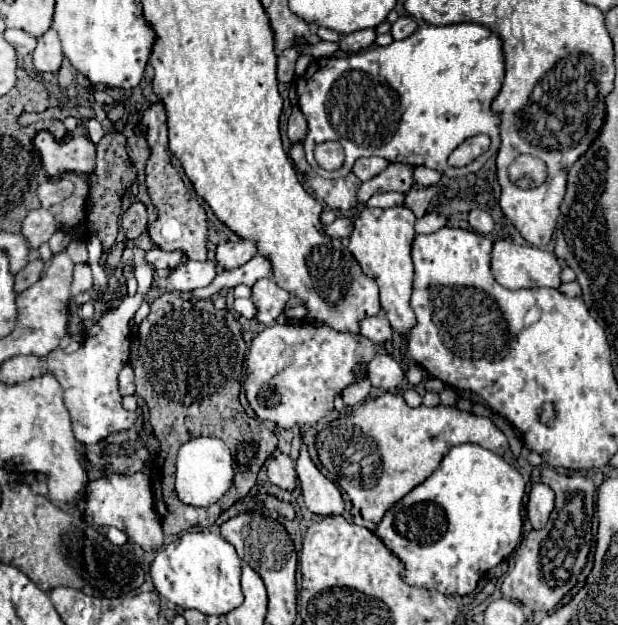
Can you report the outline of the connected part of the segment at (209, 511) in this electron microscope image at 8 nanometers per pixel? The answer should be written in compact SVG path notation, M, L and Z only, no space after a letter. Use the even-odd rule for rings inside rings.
M176 291L164 293L150 303L150 313L140 323L140 349L138 351L140 351L140 358L134 367L136 395L146 401L148 411L150 411L152 431L160 439L160 445L162 445L156 467L150 473L154 499L156 499L156 511L160 515L162 529L166 535L178 535L178 533L190 531L194 527L210 527L216 523L216 519L220 517L222 511L226 511L238 499L248 495L248 491L256 483L256 475L258 475L260 467L276 451L276 435L270 429L266 429L258 419L248 417L244 407L238 401L240 375L242 375L242 365L244 365L244 355L246 355L242 327L230 311L216 309L210 299L194 299L194 311L192 311L190 299L182 299ZM188 431L204 431L202 435L216 435L216 437L224 439L224 443L230 447L232 453L236 453L234 485L218 503L214 503L206 509L188 507L188 505L180 503L180 499L176 497L176 491L174 491L174 457L172 457L172 453L176 453L176 447L182 447L188 441Z

